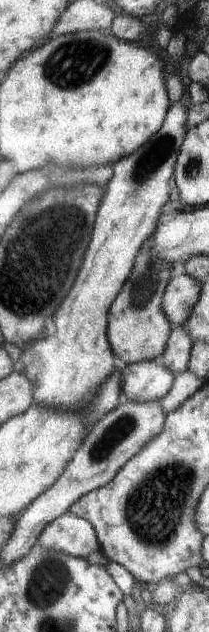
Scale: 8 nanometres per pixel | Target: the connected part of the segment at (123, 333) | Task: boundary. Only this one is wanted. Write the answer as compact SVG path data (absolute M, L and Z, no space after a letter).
M143 241L129 277L111 302L106 316L106 338L113 355L126 364L138 361L158 360L163 353L169 330L169 321L161 311L161 297L169 279L169 267L165 261L149 261L151 253L147 241Z

